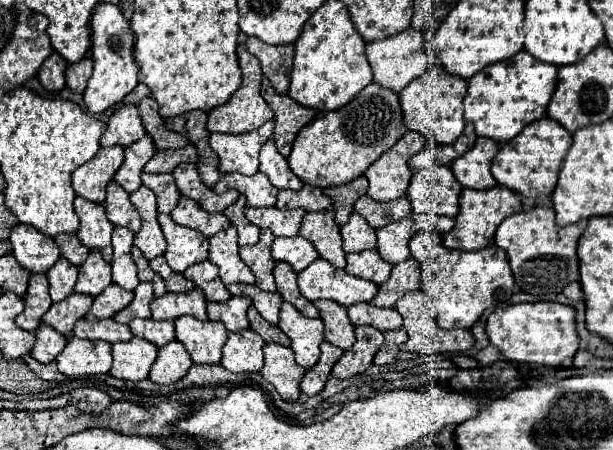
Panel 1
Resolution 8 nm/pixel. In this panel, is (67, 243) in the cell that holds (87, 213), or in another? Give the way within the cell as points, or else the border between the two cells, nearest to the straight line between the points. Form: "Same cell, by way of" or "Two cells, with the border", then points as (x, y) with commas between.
Two cells, with the border (76, 232), (78, 239), (80, 239), (80, 241), (90, 250)

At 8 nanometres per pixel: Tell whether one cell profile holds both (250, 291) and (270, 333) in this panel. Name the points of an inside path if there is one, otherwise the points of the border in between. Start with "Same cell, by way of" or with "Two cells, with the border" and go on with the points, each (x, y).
Two cells, with the border (252, 304), (254, 304), (254, 307), (256, 307), (257, 312), (266, 318), (266, 321), (269, 321), (273, 324), (278, 324)

